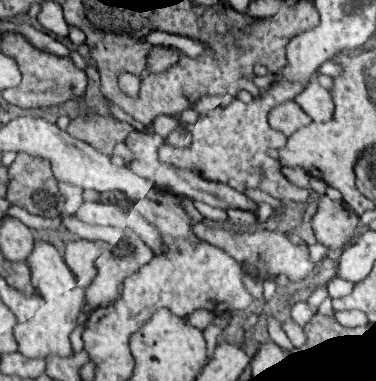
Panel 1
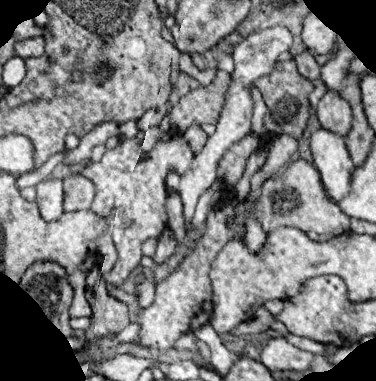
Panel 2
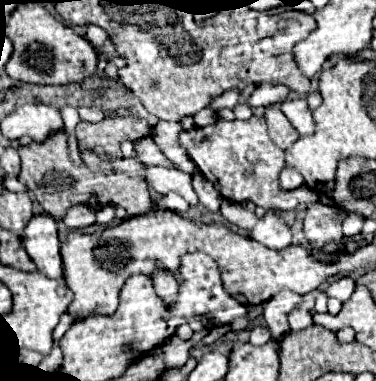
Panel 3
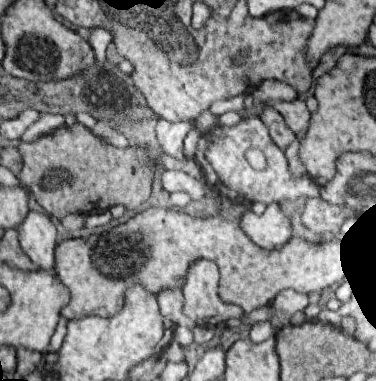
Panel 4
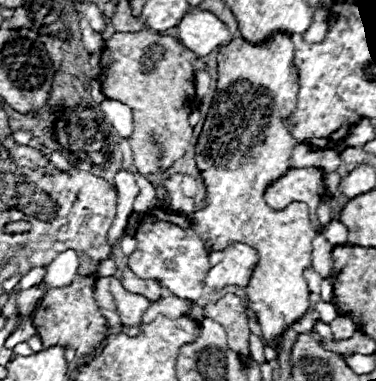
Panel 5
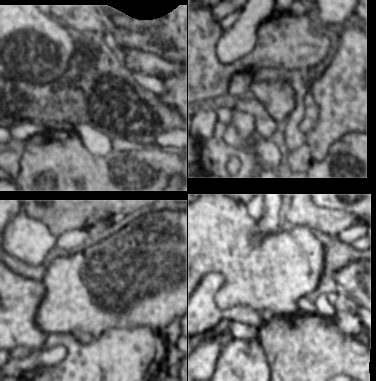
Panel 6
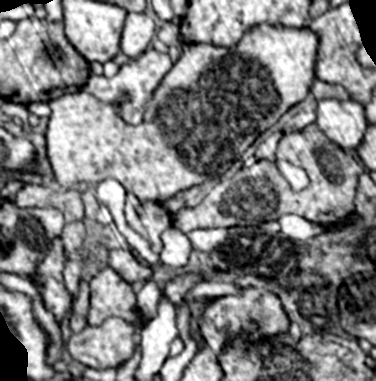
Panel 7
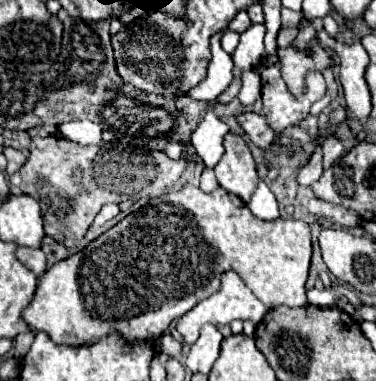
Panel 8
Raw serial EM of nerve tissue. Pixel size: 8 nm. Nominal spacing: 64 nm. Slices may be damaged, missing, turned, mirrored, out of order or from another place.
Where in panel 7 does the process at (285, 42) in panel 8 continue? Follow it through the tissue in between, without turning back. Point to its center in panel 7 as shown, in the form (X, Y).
(108, 376)

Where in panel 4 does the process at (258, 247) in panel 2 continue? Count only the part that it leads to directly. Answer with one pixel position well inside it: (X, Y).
(171, 304)

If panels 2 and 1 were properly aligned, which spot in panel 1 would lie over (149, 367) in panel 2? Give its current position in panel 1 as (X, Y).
(334, 284)

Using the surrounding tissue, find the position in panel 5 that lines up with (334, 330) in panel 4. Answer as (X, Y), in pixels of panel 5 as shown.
(350, 309)

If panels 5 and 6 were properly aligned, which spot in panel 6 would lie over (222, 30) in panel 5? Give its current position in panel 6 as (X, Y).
(34, 263)

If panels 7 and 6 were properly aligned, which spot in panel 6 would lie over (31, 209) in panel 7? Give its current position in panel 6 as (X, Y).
(339, 208)

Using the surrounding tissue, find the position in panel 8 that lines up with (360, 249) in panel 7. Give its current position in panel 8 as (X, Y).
(32, 98)

